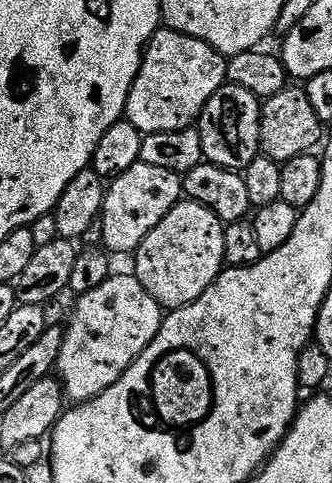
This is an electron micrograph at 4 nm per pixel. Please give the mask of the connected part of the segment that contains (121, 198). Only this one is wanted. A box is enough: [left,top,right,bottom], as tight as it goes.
[98,162,181,255]

